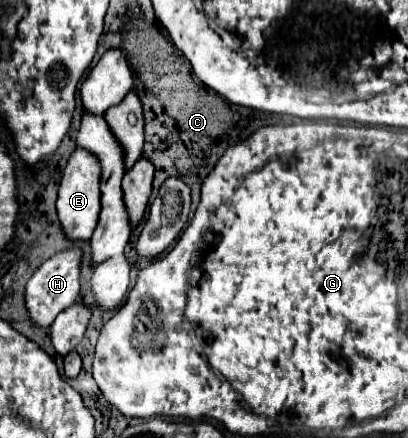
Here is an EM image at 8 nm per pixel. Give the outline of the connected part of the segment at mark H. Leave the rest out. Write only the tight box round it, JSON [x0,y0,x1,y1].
[26,246,82,328]

